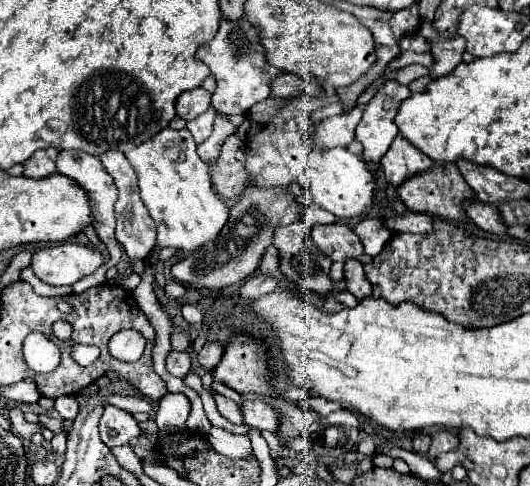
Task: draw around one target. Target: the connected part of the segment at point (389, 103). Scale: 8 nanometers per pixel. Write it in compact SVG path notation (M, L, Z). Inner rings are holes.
M387 80L379 86L375 96L365 104L363 118L357 124L355 136L363 146L361 158L367 164L379 162L381 156L387 152L391 142L397 136L395 114L405 98L411 96L411 90L395 80Z

